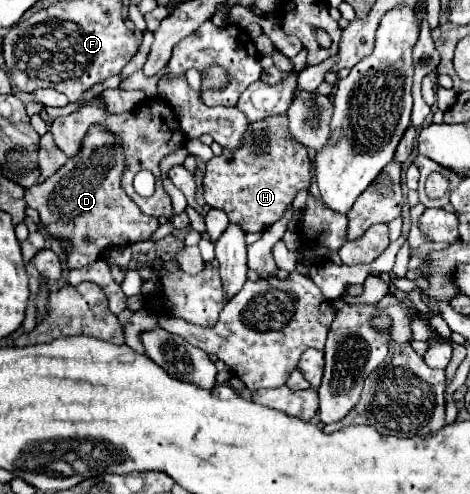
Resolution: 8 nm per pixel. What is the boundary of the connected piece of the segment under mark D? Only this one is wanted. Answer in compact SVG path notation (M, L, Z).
M92 126L84 138L82 150L66 162L44 184L26 188L26 204L38 210L44 224L44 232L56 238L70 238L72 250L68 250L68 266L84 268L98 260L106 250L128 246L148 240L160 226L158 218L146 216L120 188L120 176L124 170L124 150L118 138Z

